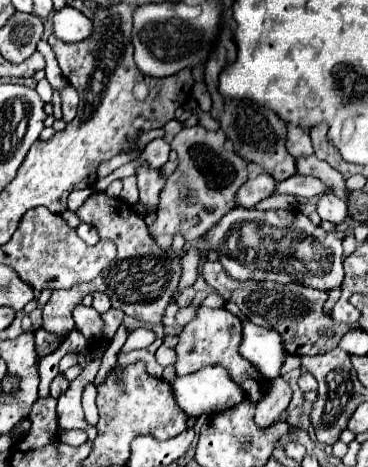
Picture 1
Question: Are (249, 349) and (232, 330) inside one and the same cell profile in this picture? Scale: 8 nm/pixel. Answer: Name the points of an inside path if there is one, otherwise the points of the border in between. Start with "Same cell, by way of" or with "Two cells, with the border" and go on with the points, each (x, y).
Two cells, with the border (242, 322), (242, 338), (238, 347), (238, 353), (254, 367), (257, 367), (261, 376), (269, 380)

